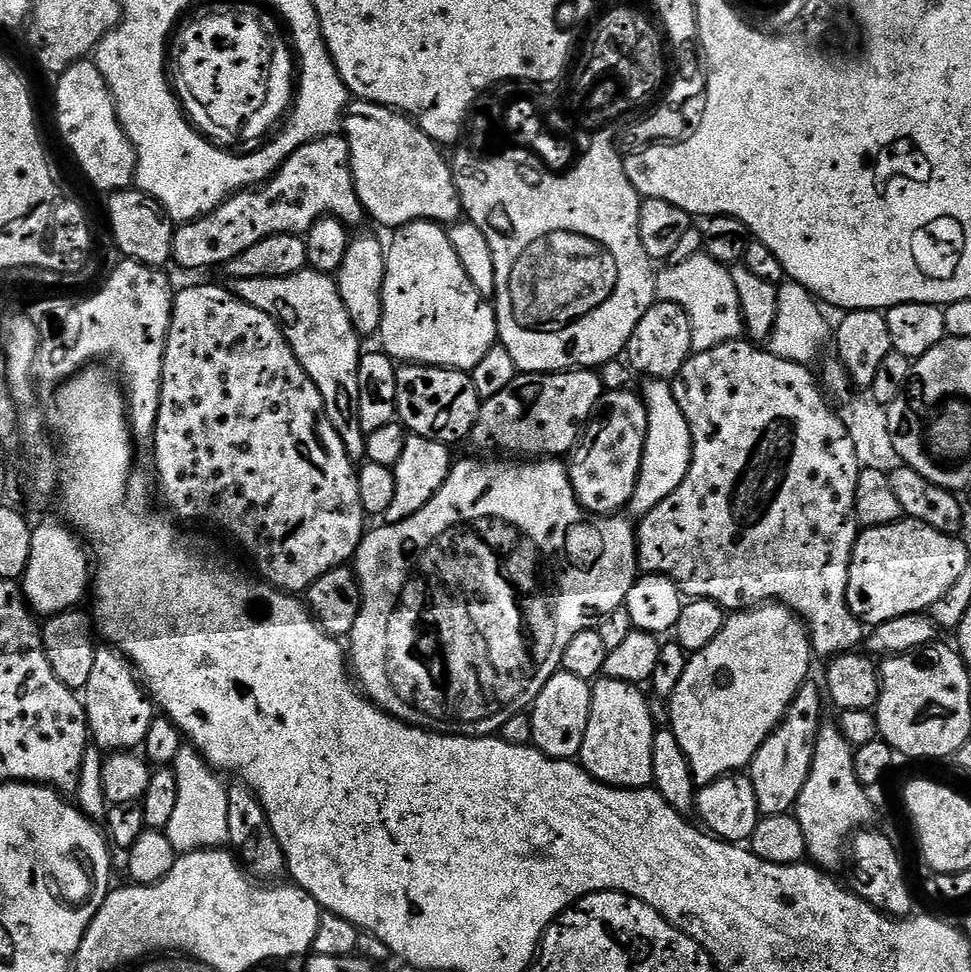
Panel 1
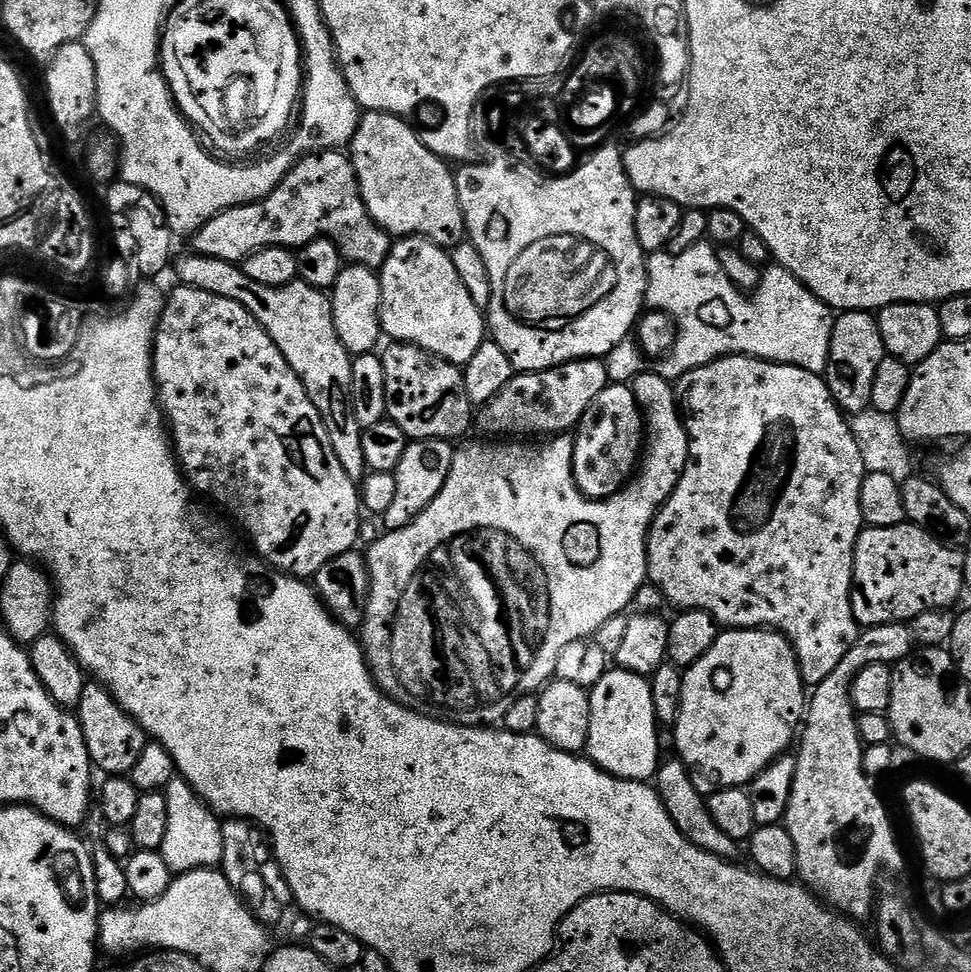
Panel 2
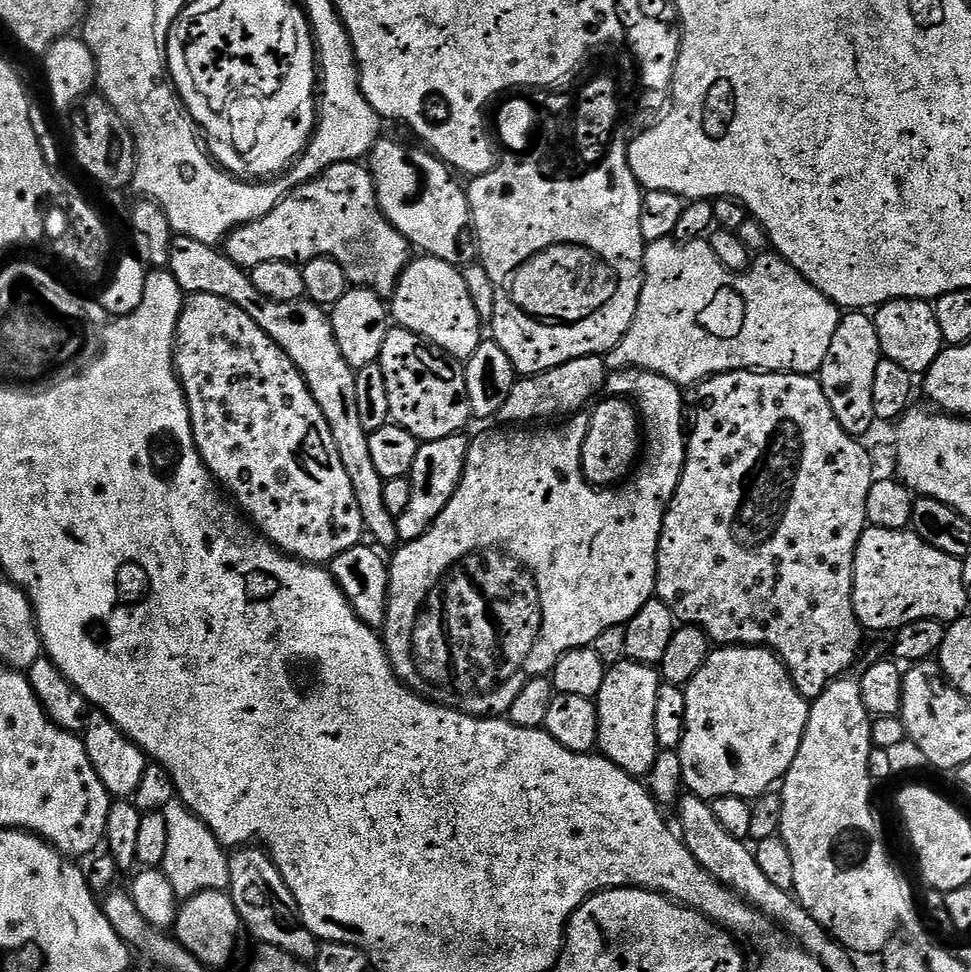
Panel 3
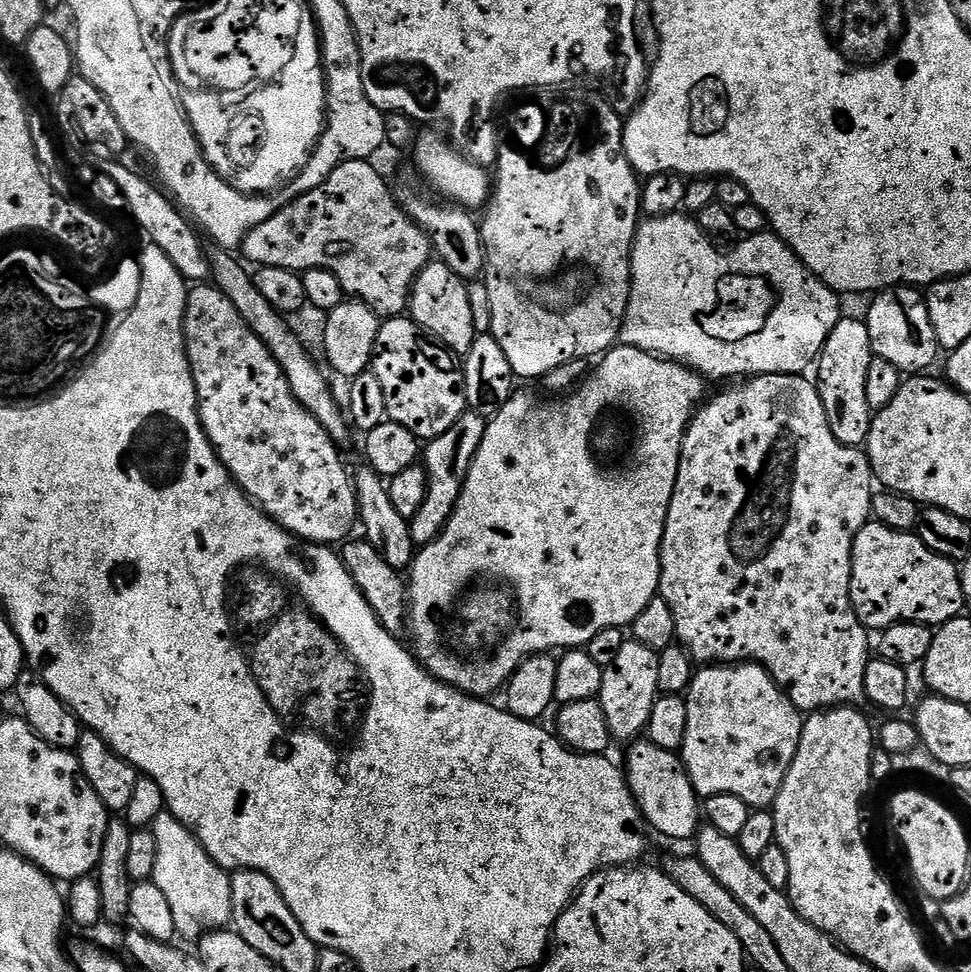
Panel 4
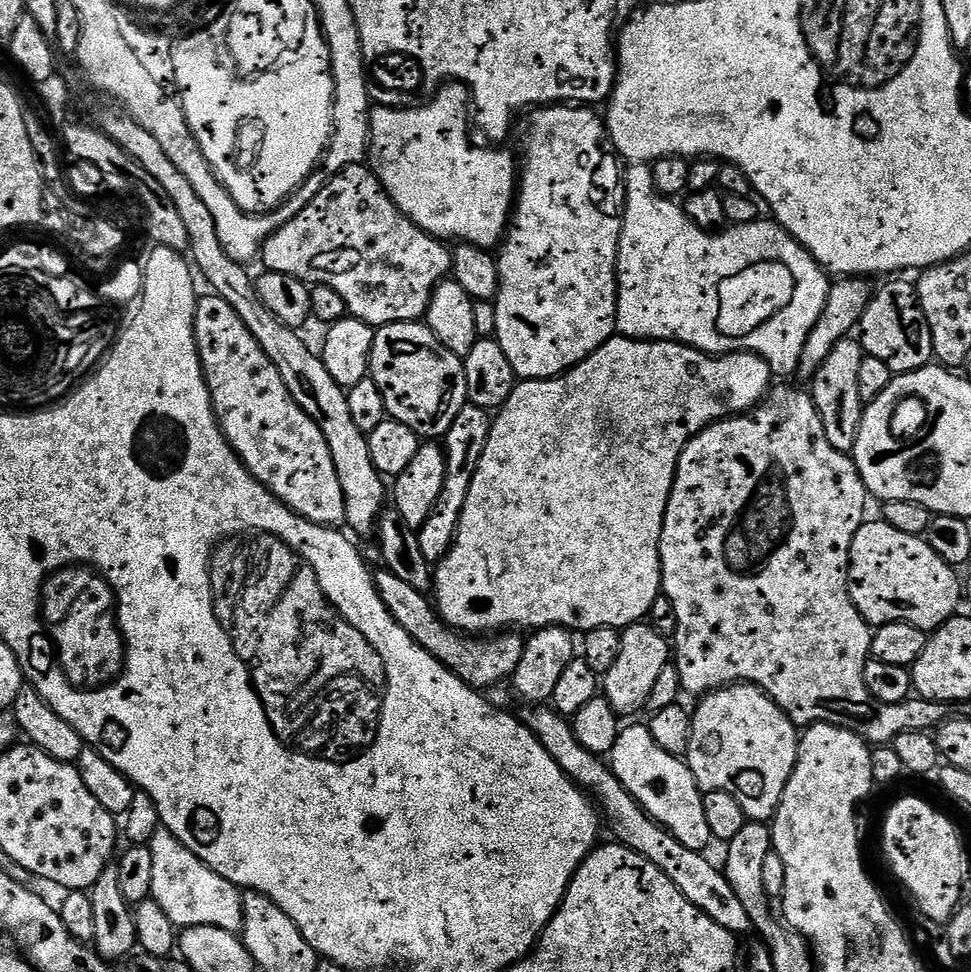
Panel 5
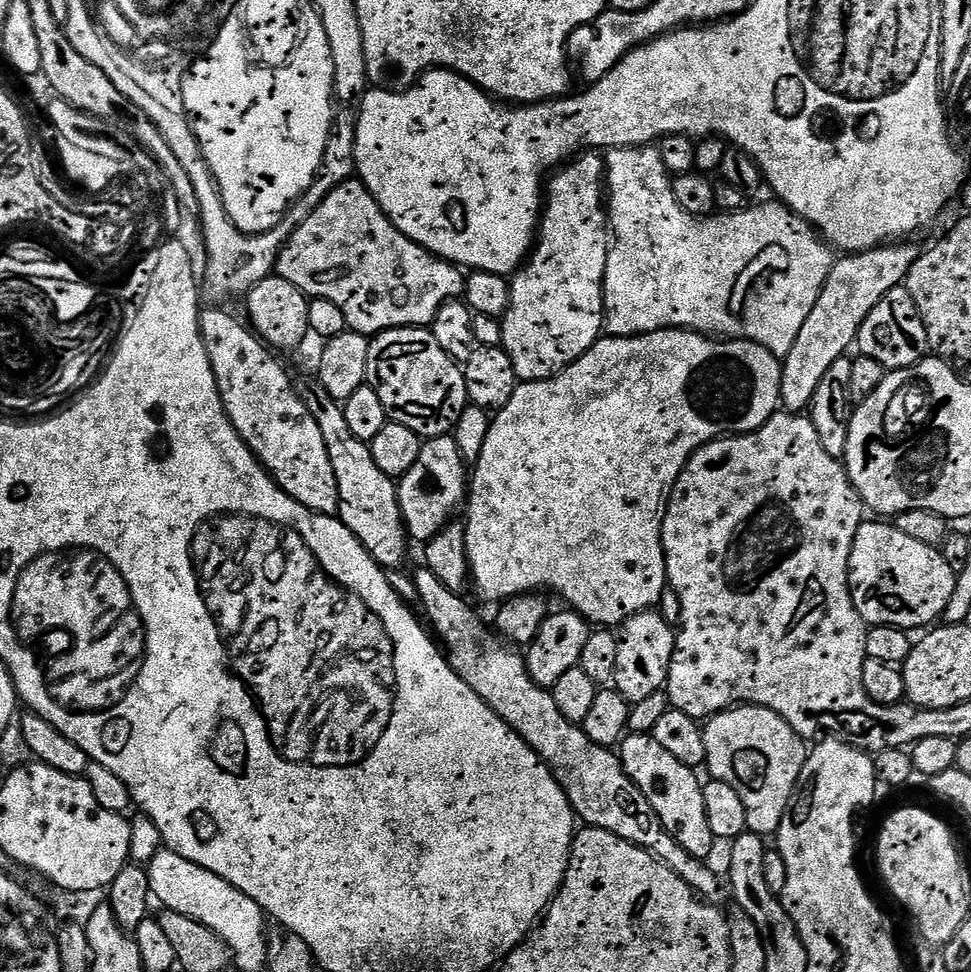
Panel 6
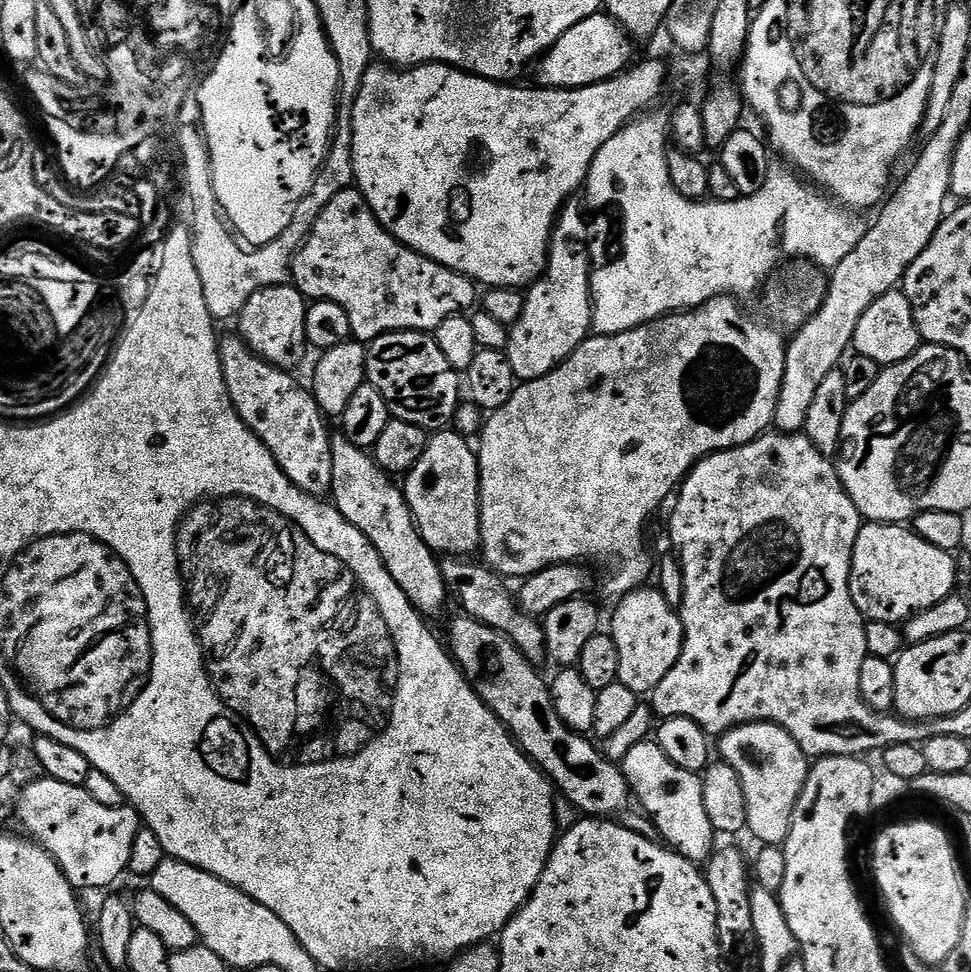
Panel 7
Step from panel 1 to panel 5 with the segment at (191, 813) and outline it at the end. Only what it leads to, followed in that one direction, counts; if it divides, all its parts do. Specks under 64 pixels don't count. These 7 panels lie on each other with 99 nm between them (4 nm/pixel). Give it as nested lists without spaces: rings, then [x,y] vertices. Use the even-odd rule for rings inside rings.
[[[161,826],[150,842],[154,854],[154,886],[151,899],[166,910],[166,918],[177,930],[194,926],[218,926],[227,932],[239,933],[244,927],[244,902],[241,889],[222,878],[202,858],[198,858],[170,830]]]

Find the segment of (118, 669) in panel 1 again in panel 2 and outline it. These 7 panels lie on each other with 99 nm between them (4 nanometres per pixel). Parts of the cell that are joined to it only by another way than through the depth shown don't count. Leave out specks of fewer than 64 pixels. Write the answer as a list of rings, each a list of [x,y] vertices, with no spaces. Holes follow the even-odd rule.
[[[99,682],[85,683],[82,690],[82,702],[78,709],[82,738],[86,738],[86,750],[92,759],[93,769],[104,771],[105,777],[128,776],[134,770],[134,762],[150,740],[138,726],[138,722],[118,702],[107,688]]]

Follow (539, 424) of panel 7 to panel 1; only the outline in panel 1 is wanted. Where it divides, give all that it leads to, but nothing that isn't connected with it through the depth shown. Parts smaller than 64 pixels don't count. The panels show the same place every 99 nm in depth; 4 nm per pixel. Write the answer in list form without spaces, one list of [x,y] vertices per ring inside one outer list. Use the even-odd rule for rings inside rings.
[[[648,378],[643,381],[644,392],[642,399],[646,406],[646,442],[644,443],[644,457],[640,463],[640,473],[636,489],[632,495],[630,512],[636,518],[643,518],[647,512],[654,510],[658,502],[670,498],[678,486],[686,478],[692,461],[692,435],[690,426],[678,410],[678,402],[672,393],[672,385],[664,378]],[[536,458],[531,462],[520,462],[524,464],[507,464],[504,460],[460,460],[453,463],[448,472],[448,477],[444,485],[410,518],[406,518],[397,524],[384,524],[373,530],[365,531],[363,540],[360,541],[358,550],[354,557],[354,571],[358,582],[360,583],[360,613],[354,622],[354,630],[350,637],[352,643],[352,652],[350,648],[350,672],[354,677],[355,683],[362,689],[363,695],[367,696],[376,707],[381,708],[383,712],[389,712],[391,716],[397,716],[399,720],[406,721],[407,724],[413,724],[415,728],[427,728],[438,732],[446,732],[454,736],[490,736],[499,733],[500,728],[510,718],[521,715],[525,710],[531,709],[532,703],[538,698],[542,686],[550,682],[550,678],[555,672],[561,671],[560,663],[562,654],[566,646],[570,646],[570,638],[582,630],[596,628],[604,617],[608,616],[614,610],[624,607],[624,599],[630,592],[630,588],[638,577],[638,561],[636,558],[636,528],[634,524],[624,517],[624,514],[609,514],[598,516],[591,512],[584,511],[580,507],[580,501],[576,498],[576,491],[572,488],[572,483],[568,477],[567,467],[556,458]]]

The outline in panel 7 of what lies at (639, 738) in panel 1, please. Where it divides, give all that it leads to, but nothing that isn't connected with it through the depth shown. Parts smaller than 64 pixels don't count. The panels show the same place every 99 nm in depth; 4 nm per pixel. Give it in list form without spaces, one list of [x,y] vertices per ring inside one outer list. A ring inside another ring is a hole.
[[[645,586],[637,588],[634,592],[627,592],[619,597],[616,613],[612,616],[610,635],[618,646],[618,683],[634,690],[637,694],[650,694],[670,674],[670,670],[678,662],[680,651],[684,645],[684,623],[680,620],[677,609],[666,602],[666,598],[655,587]]]

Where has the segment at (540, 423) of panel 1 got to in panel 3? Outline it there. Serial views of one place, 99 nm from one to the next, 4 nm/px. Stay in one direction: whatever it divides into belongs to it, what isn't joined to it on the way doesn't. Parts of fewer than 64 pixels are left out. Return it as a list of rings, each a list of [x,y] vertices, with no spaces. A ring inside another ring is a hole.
[[[603,355],[574,358],[570,362],[562,362],[562,366],[554,366],[545,372],[533,376],[520,376],[514,390],[510,390],[506,402],[500,408],[499,419],[508,426],[528,426],[533,422],[567,418],[585,406],[591,405],[601,395],[599,392],[602,392],[605,384],[606,360]]]

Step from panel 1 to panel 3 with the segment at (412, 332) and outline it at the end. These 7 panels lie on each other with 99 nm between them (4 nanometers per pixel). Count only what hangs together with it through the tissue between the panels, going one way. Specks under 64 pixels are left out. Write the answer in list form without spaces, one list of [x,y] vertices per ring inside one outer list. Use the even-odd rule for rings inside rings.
[[[423,254],[409,259],[396,283],[396,288],[390,293],[390,316],[399,327],[410,330],[430,342],[434,342],[442,350],[446,350],[457,360],[467,361],[469,356],[478,350],[482,339],[482,325],[478,318],[478,310],[474,310],[474,301],[470,298],[470,290],[466,290],[463,271],[450,262],[442,262],[433,256]]]

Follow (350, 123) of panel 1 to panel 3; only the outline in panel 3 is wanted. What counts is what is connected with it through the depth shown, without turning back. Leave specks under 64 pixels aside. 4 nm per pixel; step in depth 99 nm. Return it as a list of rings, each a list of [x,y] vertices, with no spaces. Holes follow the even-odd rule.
[[[381,138],[373,145],[366,157],[366,167],[372,174],[380,209],[413,249],[420,248],[416,250],[425,256],[457,266],[471,264],[477,259],[478,249],[470,227],[472,205],[469,193],[460,189],[455,180],[457,177],[439,156],[420,148],[387,138]]]

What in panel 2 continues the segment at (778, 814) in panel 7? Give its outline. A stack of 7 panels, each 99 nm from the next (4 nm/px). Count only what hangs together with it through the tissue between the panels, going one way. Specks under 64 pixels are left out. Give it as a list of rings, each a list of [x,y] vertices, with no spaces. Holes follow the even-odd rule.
[[[733,628],[731,630],[721,631],[720,636],[714,642],[714,646],[710,646],[710,650],[706,650],[706,654],[693,668],[689,668],[684,672],[680,713],[674,725],[674,731],[676,731],[676,748],[680,751],[678,753],[678,759],[689,772],[690,782],[694,784],[694,788],[705,798],[723,788],[744,788],[751,784],[754,777],[764,770],[766,766],[770,766],[778,757],[785,755],[791,749],[788,748],[791,744],[793,747],[805,712],[806,685],[800,677],[800,663],[796,661],[796,651],[792,648],[792,643],[788,641],[787,636],[766,628]]]

